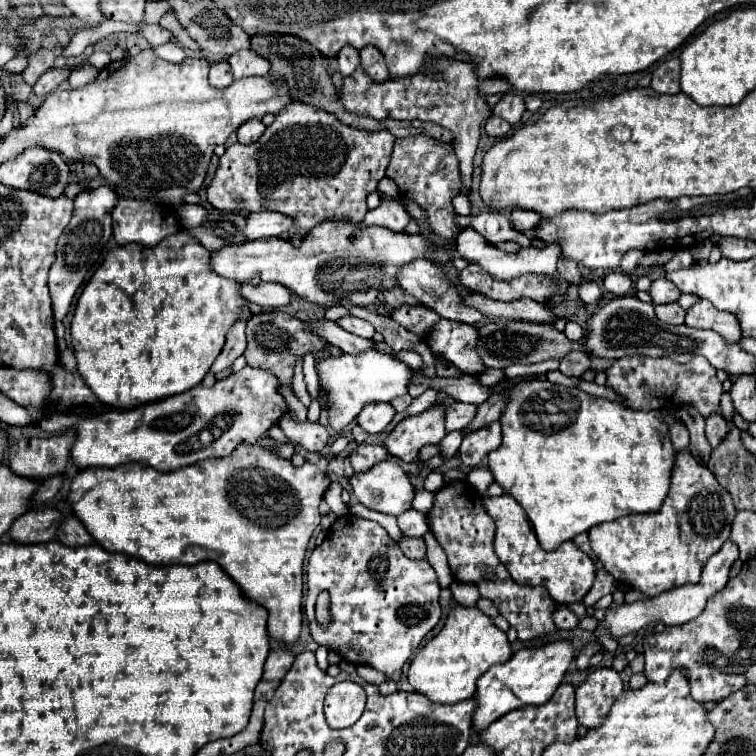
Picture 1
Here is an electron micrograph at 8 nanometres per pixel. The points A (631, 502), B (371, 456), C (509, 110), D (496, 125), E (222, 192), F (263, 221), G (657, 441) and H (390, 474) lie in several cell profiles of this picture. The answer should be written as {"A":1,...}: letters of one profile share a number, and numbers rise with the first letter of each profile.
{"A":1,"B":2,"C":3,"D":4,"E":5,"F":6,"G":1,"H":7}

